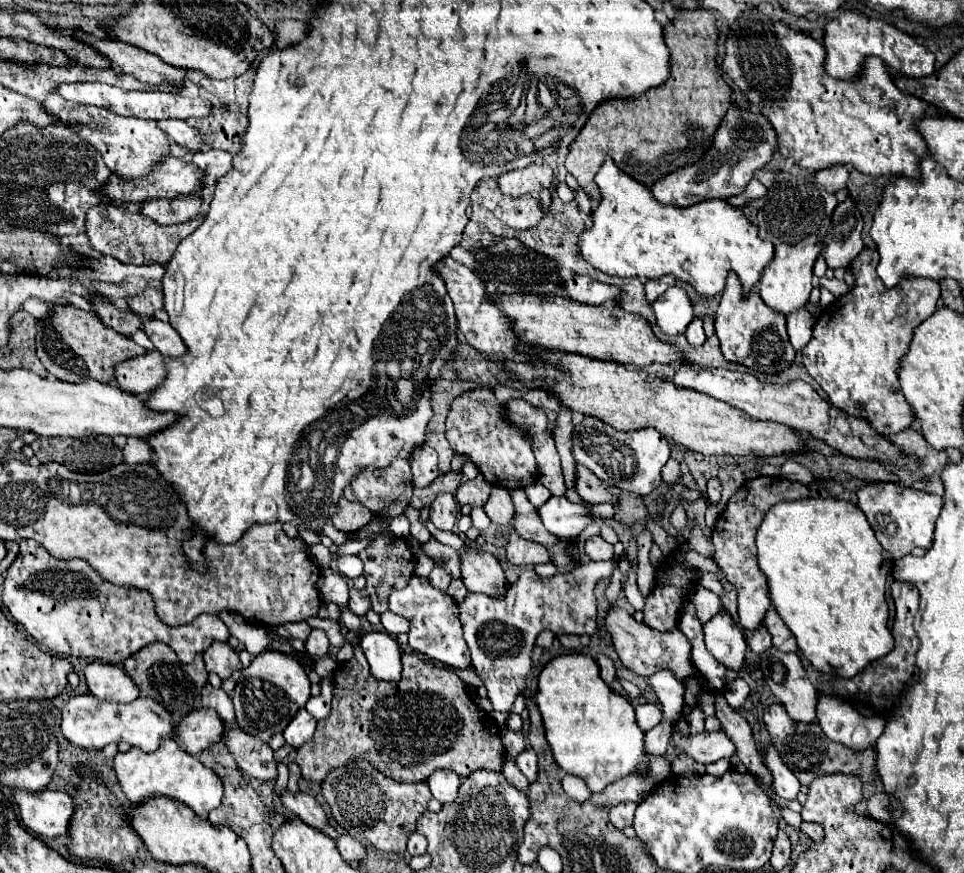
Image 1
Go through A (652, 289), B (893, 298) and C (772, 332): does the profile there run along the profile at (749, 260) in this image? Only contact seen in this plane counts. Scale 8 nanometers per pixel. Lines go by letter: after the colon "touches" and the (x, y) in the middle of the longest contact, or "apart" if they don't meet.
A: touches (665, 274)
B: apart
C: touches (739, 280)

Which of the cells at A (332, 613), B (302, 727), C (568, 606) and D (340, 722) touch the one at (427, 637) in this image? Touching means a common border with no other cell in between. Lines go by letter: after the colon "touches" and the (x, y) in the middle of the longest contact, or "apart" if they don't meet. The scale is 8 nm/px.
A: apart
B: apart
C: touches (463, 635)
D: touches (434, 661)

